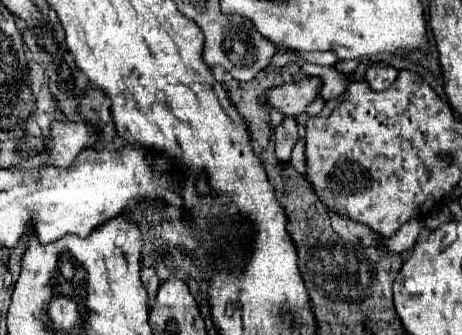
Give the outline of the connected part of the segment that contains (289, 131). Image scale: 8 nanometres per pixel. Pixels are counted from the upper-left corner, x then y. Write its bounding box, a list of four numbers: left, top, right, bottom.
[276,115,298,163]

